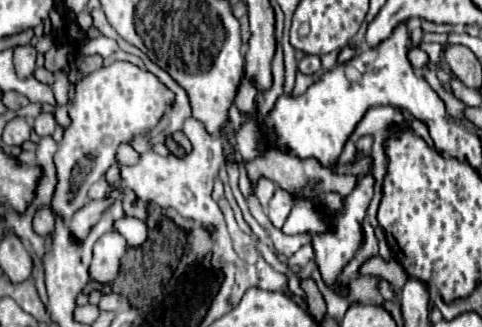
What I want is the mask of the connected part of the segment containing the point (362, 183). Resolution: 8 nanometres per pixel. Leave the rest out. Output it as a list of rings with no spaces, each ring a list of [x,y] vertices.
[[[364,176],[362,180],[358,180],[356,190],[344,198],[344,210],[334,218],[334,224],[336,224],[338,230],[334,234],[326,234],[326,236],[314,234],[314,238],[312,238],[312,246],[314,246],[314,252],[316,252],[314,260],[318,262],[318,268],[320,268],[328,286],[334,286],[334,282],[342,274],[342,268],[348,264],[348,260],[352,260],[352,256],[354,256],[354,252],[360,244],[360,238],[362,238],[360,236],[360,226],[362,226],[362,220],[366,216],[368,202],[372,200],[372,194],[374,194],[372,184],[374,184],[372,176]]]

